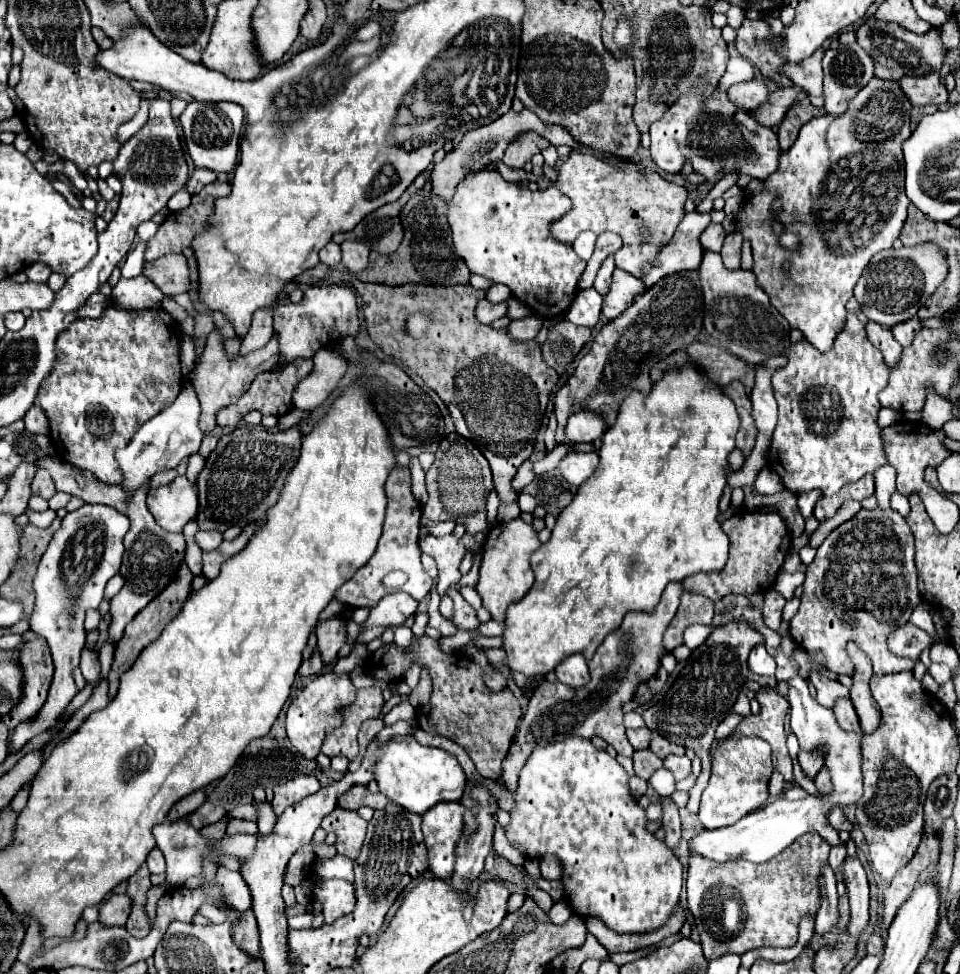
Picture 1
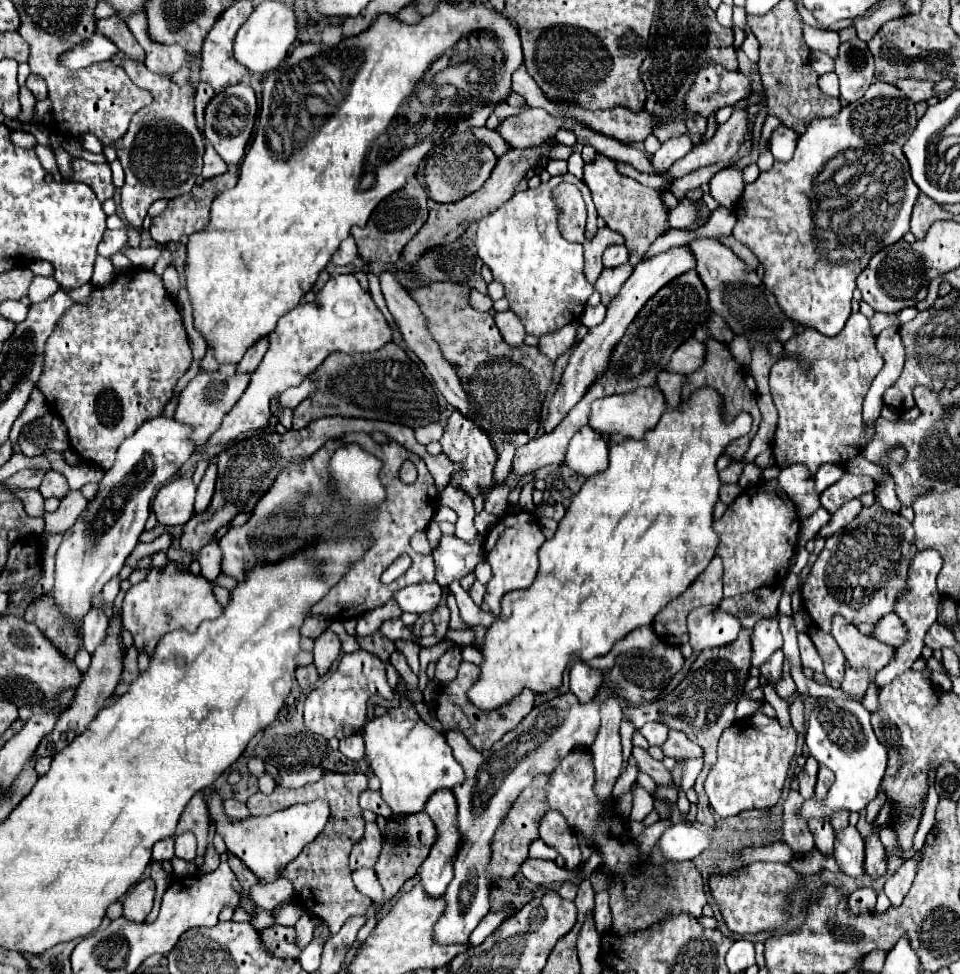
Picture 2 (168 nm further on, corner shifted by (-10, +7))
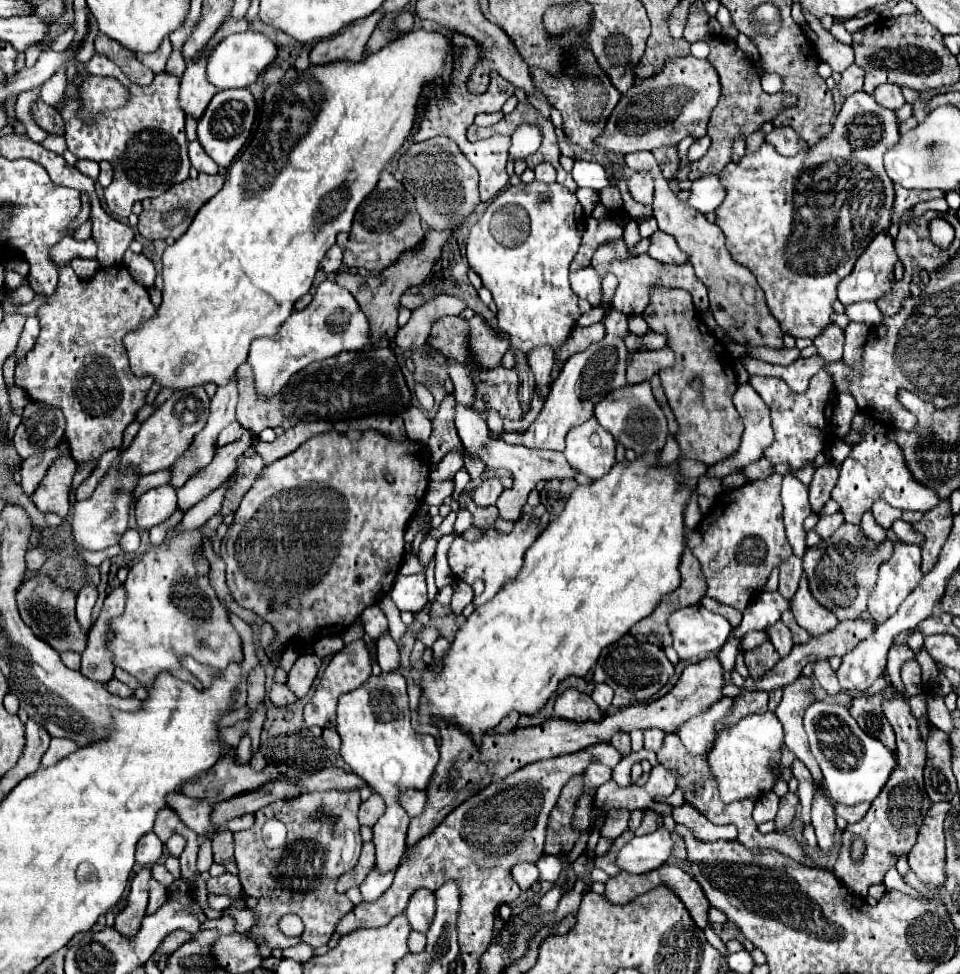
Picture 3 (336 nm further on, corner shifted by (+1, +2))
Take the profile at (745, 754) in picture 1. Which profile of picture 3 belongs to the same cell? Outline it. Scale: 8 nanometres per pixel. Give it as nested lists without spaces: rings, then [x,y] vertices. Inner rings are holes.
[[[774,713],[748,715],[736,725],[722,729],[714,747],[708,753],[708,767],[712,771],[714,781],[718,783],[718,793],[724,803],[752,799],[758,801],[764,793],[772,791],[776,783],[776,771],[770,765],[772,761],[778,765],[784,747],[784,729]]]

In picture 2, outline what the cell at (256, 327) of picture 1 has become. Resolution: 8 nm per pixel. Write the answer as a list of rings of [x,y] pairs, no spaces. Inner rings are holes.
[[[261,338],[255,346],[251,346],[247,350],[247,354],[243,356],[243,360],[237,364],[237,374],[251,374],[251,372],[255,372],[255,368],[259,366],[259,362],[265,356],[265,348],[267,346],[269,346],[267,338]]]

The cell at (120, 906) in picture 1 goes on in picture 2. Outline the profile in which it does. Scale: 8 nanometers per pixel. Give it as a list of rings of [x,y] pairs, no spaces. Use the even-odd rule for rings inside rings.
[[[151,878],[141,880],[123,900],[125,912],[123,916],[131,922],[145,922],[147,914],[153,908],[153,894],[155,894],[155,882]]]

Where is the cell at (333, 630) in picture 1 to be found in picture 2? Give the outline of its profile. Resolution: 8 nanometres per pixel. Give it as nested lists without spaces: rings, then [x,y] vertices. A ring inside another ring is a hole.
[[[323,632],[317,640],[315,640],[315,650],[313,650],[313,664],[319,672],[319,676],[323,676],[331,664],[339,658],[341,654],[341,642],[333,632]]]

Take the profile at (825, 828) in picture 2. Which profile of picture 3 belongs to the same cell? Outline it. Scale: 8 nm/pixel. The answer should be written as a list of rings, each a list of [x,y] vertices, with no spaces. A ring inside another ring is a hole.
[[[794,761],[792,765],[792,773],[798,779],[798,797],[800,797],[800,807],[802,807],[802,823],[810,825],[810,809],[812,809],[812,797],[814,797],[814,781],[810,771],[806,769],[806,765],[802,761]]]

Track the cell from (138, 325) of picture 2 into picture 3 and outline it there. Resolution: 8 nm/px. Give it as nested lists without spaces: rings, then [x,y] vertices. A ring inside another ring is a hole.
[[[70,265],[60,271],[58,289],[48,303],[38,309],[40,335],[36,345],[30,349],[26,359],[16,365],[16,385],[26,391],[32,401],[42,401],[62,409],[66,419],[64,439],[70,455],[78,463],[98,461],[106,451],[120,449],[124,429],[136,419],[138,411],[146,405],[146,393],[154,379],[144,375],[138,377],[130,369],[124,333],[138,329],[144,321],[156,317],[156,307],[150,301],[148,289],[132,279],[124,265],[100,269],[92,279],[78,279]]]

